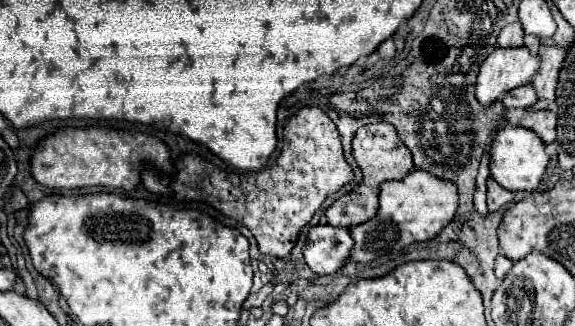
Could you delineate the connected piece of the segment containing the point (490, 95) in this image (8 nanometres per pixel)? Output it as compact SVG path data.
M526 47L494 49L480 65L476 79L476 99L482 107L502 99L506 91L528 85L540 67L540 57L530 55Z

